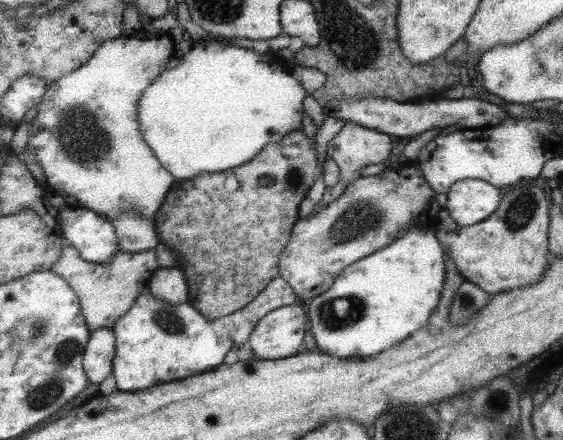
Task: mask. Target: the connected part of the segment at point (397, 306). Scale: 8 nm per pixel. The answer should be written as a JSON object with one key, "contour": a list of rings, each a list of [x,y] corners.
{"contour":[[[411,228],[405,230],[390,246],[378,250],[344,268],[327,292],[310,300],[308,322],[316,348],[328,356],[372,356],[388,346],[406,340],[412,332],[424,326],[435,312],[446,279],[445,254],[435,237],[435,229]]]}

